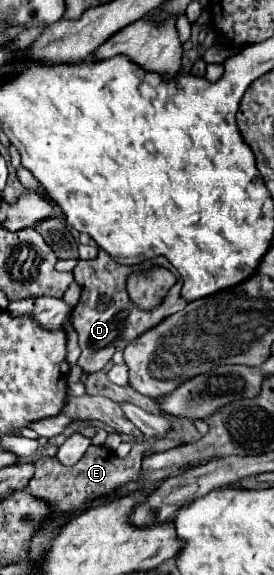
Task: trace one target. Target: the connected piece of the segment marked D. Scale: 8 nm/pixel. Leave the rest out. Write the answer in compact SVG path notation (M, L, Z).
M100 250L94 260L78 260L78 264L74 268L76 284L80 284L82 296L80 296L80 302L74 310L72 322L76 322L74 326L76 326L76 334L78 334L78 344L80 344L80 350L82 350L82 354L78 358L78 366L84 372L102 370L110 362L110 358L116 350L124 350L142 332L150 330L152 326L162 322L166 316L182 310L188 304L180 296L180 284L176 284L168 292L168 296L164 298L164 304L160 308L156 308L156 318L152 316L152 312L138 310L128 300L128 294L126 294L126 276L132 270L134 270L132 266L118 264L104 250Z

